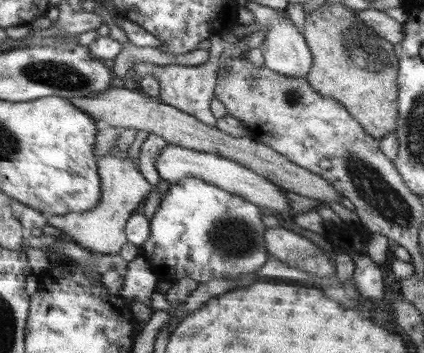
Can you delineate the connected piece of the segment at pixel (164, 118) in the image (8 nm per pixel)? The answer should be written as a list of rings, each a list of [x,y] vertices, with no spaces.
[[[121,85],[117,88],[107,88],[105,92],[99,92],[99,94],[89,98],[75,97],[69,98],[69,101],[80,108],[81,111],[93,116],[93,119],[100,124],[120,130],[135,128],[135,130],[155,132],[155,134],[167,140],[168,144],[190,148],[197,152],[217,153],[222,157],[228,157],[229,160],[237,161],[237,163],[245,165],[245,168],[253,169],[253,172],[260,173],[261,176],[267,177],[268,180],[295,194],[301,194],[301,196],[307,196],[307,198],[313,198],[313,200],[339,202],[341,193],[335,190],[335,187],[325,178],[314,174],[313,171],[297,166],[282,154],[257,141],[252,133],[243,138],[225,134],[216,126],[209,126],[209,124],[185,114],[174,106],[165,104],[163,101],[159,102],[157,98],[151,98],[149,95],[145,96],[141,92],[133,92],[133,90]]]

